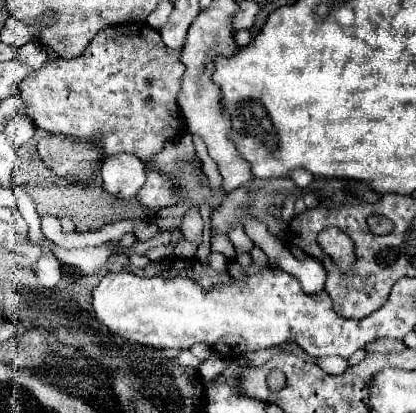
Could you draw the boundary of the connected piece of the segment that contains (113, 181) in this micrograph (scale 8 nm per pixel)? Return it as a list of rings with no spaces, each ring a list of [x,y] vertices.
[[[129,153],[105,157],[101,163],[101,181],[117,197],[135,197],[145,183],[145,163]]]

